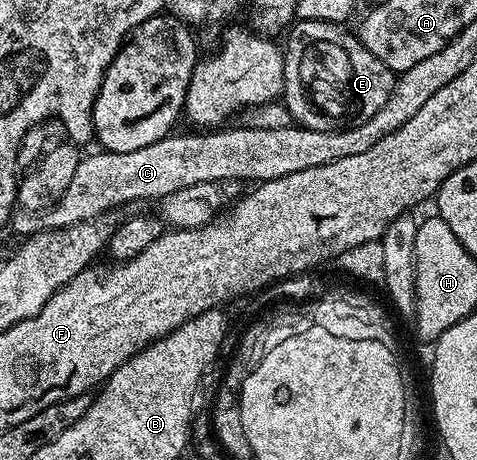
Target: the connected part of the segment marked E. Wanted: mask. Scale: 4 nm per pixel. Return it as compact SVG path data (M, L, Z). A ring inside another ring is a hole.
M302 19L293 22L287 32L289 35L284 55L282 103L288 106L289 113L296 118L293 120L299 126L319 131L341 131L343 127L353 127L362 121L370 121L370 117L374 117L374 113L378 113L378 109L386 105L386 97L390 97L397 76L355 34L344 39L344 30L339 23Z

